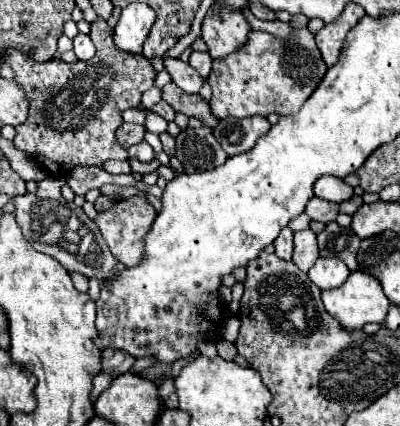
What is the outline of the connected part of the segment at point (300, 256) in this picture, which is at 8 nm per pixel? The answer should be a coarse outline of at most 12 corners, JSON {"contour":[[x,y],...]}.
{"contour":[[312,230],[294,234],[294,264],[308,270],[318,258]]}

